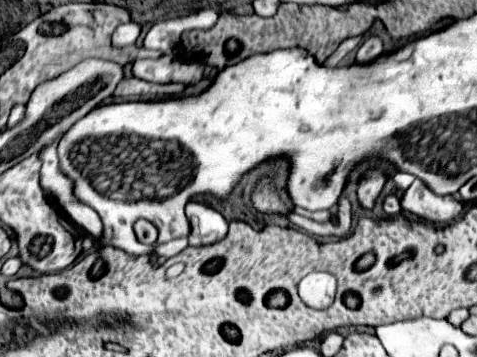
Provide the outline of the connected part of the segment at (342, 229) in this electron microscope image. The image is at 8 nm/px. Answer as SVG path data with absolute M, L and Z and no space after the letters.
M341 197L339 199L339 215L337 215L337 225L335 225L335 231L333 235L337 237L345 237L351 229L351 203L347 197Z

